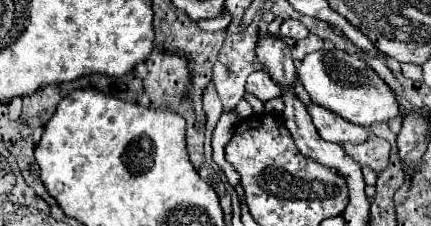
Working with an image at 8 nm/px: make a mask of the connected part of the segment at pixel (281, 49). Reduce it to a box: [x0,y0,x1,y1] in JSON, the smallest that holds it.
[255,35,295,89]

